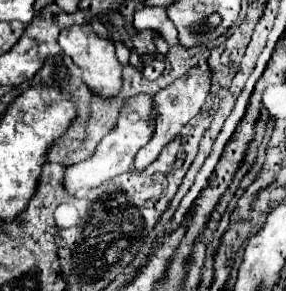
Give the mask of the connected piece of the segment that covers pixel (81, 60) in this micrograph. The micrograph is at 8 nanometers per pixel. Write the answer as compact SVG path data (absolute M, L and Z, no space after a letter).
M84 25L84 27L64 29L58 37L58 43L60 43L62 51L68 57L72 57L72 61L82 69L84 85L88 89L92 89L98 99L110 101L110 97L116 97L116 93L122 87L122 65L118 63L116 53L114 53L114 45L110 41L98 37L90 25Z

